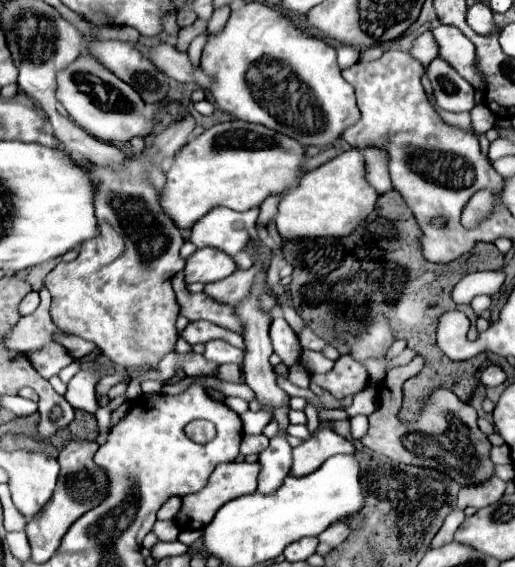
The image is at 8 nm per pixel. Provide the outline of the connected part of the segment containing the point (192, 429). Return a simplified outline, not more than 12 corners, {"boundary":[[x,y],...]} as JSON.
{"boundary":[[192,422],[184,428],[196,442],[210,440],[210,422]]}

